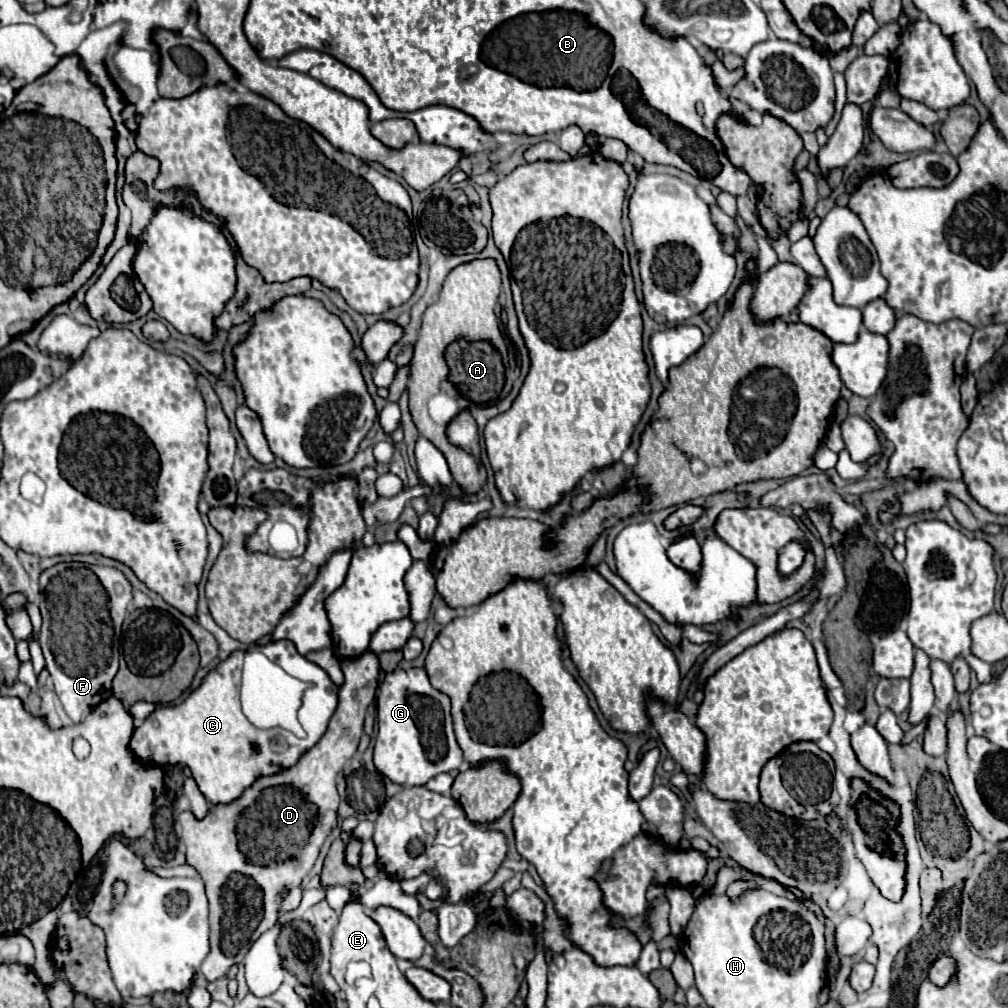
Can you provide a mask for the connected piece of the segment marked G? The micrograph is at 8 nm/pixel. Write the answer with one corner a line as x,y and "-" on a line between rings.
423,668
411,670
395,670
385,676
379,684
377,692
377,738
375,738
375,766
377,770
397,784
407,786
423,786
427,780
441,772
451,772
461,766
463,752
455,740
453,732
453,718
451,718
451,704
449,696
435,690
427,678

